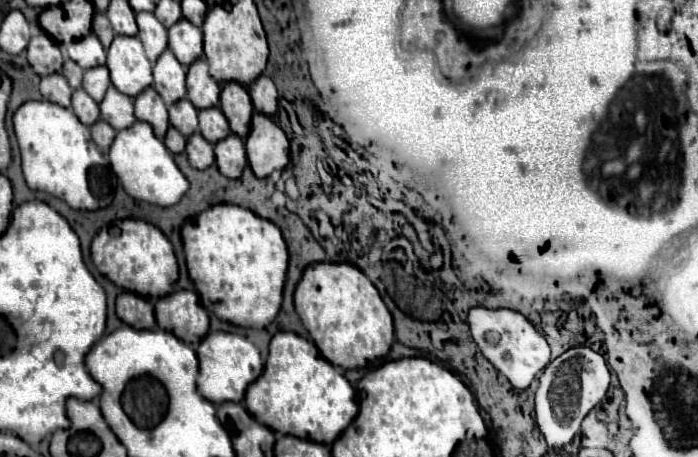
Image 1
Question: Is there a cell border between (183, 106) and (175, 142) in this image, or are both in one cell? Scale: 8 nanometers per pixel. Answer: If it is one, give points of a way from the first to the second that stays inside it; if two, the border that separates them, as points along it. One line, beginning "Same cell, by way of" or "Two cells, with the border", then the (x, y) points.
Two cells, with the border (171, 126), (175, 127), (178, 131), (180, 131), (182, 135), (184, 135), (184, 137), (187, 138)

